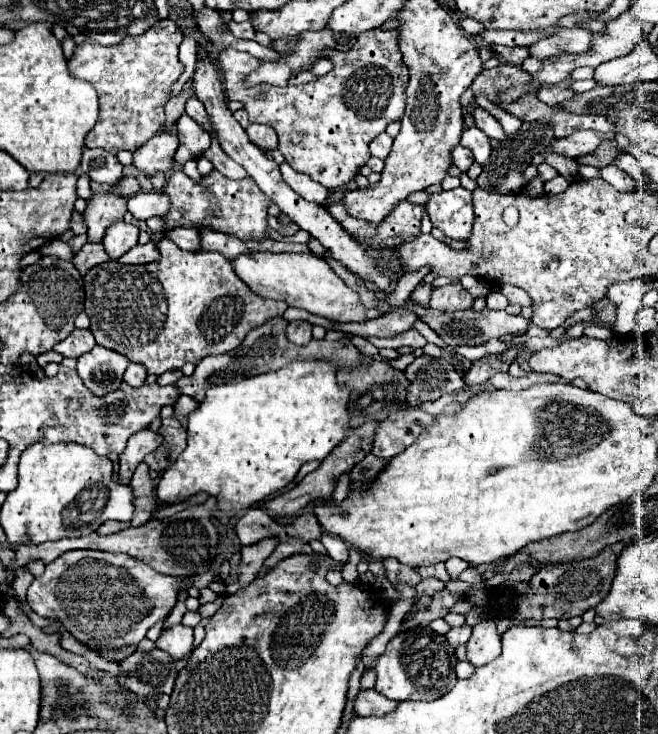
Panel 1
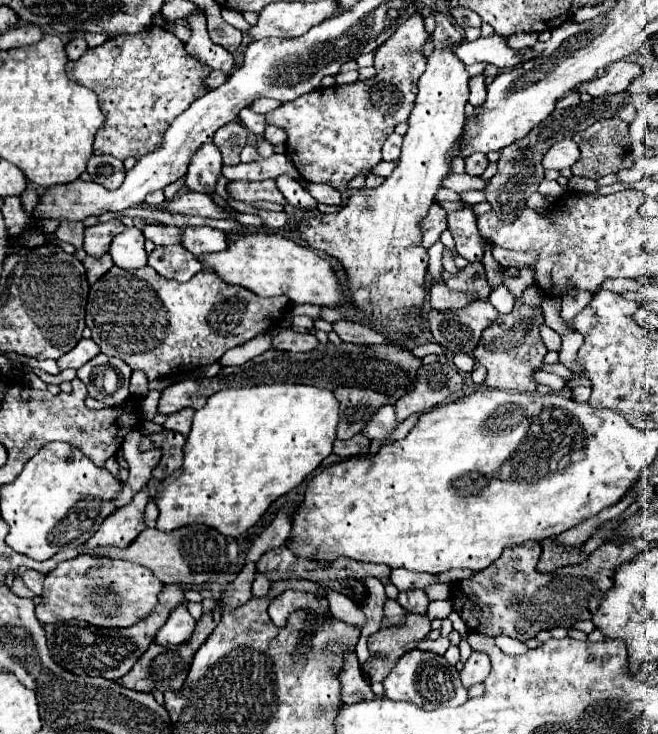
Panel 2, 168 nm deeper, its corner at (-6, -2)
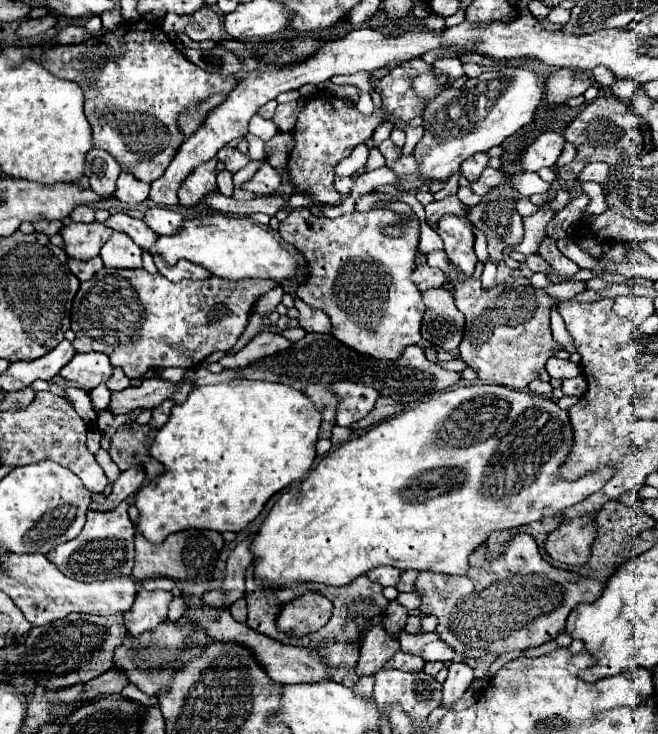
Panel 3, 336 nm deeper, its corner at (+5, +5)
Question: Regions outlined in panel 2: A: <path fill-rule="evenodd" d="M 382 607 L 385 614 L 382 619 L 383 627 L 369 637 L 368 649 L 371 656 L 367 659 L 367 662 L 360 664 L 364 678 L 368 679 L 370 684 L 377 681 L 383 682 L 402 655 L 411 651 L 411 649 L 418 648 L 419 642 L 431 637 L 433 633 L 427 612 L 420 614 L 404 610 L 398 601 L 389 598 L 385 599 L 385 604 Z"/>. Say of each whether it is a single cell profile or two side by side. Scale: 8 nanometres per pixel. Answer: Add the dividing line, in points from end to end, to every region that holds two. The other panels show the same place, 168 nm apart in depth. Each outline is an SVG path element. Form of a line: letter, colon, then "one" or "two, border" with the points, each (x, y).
A: two, border (405, 610), (405, 617), (400, 624), (383, 627)

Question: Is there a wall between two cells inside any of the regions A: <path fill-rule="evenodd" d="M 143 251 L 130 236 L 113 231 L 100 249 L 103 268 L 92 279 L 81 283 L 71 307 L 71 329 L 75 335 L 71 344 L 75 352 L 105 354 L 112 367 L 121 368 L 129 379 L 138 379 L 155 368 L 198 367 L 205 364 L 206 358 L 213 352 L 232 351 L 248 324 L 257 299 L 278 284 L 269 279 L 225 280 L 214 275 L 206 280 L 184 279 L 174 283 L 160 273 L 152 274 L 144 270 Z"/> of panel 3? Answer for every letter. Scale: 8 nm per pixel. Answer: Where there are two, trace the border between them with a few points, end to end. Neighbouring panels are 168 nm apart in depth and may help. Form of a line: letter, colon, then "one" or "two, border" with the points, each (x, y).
A: two, border (103, 267), (123, 268), (142, 267)

